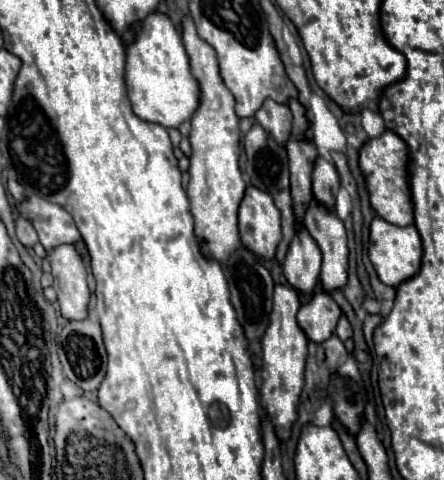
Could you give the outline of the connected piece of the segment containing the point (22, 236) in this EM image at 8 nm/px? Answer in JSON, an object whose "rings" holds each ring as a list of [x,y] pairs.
{"rings":[[[24,217],[16,219],[16,235],[18,235],[18,239],[20,239],[20,243],[24,247],[32,247],[38,241],[38,235],[36,235],[32,223],[28,219],[24,219]]]}

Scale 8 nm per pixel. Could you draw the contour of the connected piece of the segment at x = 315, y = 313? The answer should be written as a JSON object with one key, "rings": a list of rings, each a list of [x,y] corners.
{"rings":[[[318,291],[310,297],[308,303],[300,307],[298,323],[308,339],[322,343],[334,333],[340,315],[342,311],[334,303],[334,299],[326,291]]]}

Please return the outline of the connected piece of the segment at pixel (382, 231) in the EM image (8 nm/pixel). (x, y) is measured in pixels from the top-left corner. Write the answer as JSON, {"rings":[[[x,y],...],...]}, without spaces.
{"rings":[[[374,217],[370,223],[370,247],[368,247],[368,257],[384,285],[398,287],[402,281],[410,279],[412,275],[418,273],[420,269],[420,257],[422,257],[422,241],[420,233],[416,231],[414,225],[398,227],[392,225],[380,217]]]}

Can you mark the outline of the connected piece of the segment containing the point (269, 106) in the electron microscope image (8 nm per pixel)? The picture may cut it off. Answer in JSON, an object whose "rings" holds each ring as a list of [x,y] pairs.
{"rings":[[[266,99],[264,105],[256,111],[256,121],[270,133],[274,141],[284,145],[292,127],[292,111],[288,109],[286,103]]]}

